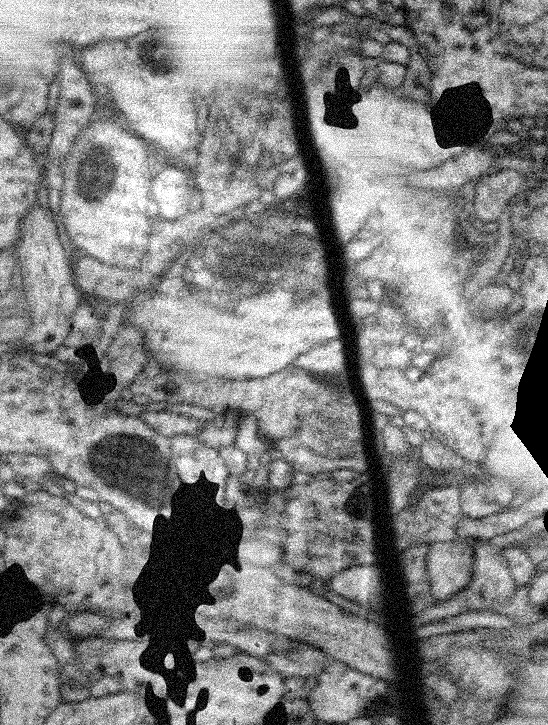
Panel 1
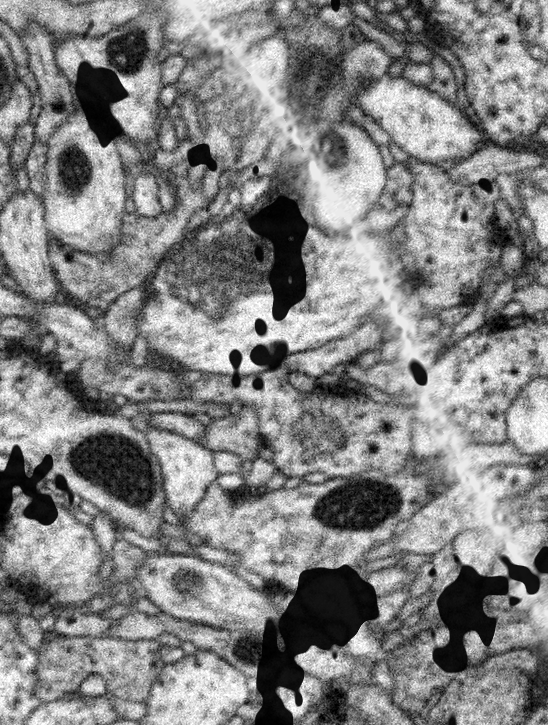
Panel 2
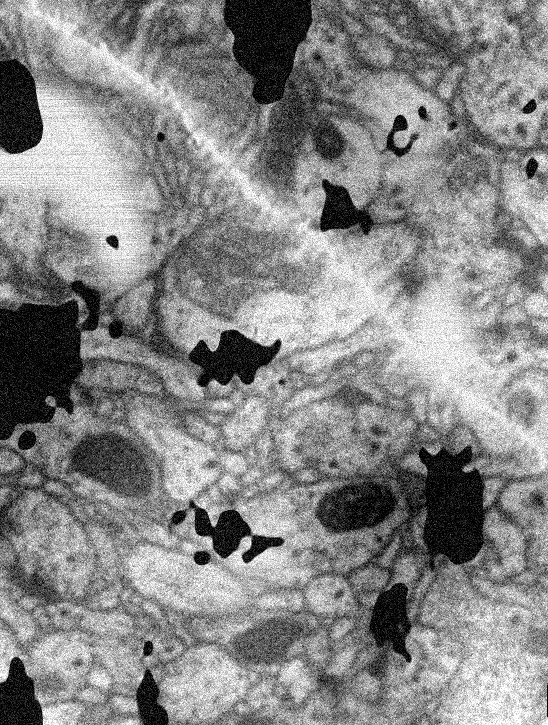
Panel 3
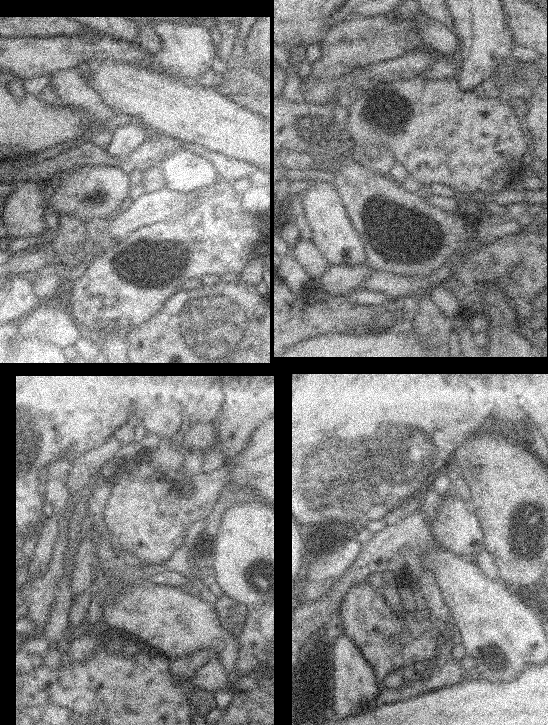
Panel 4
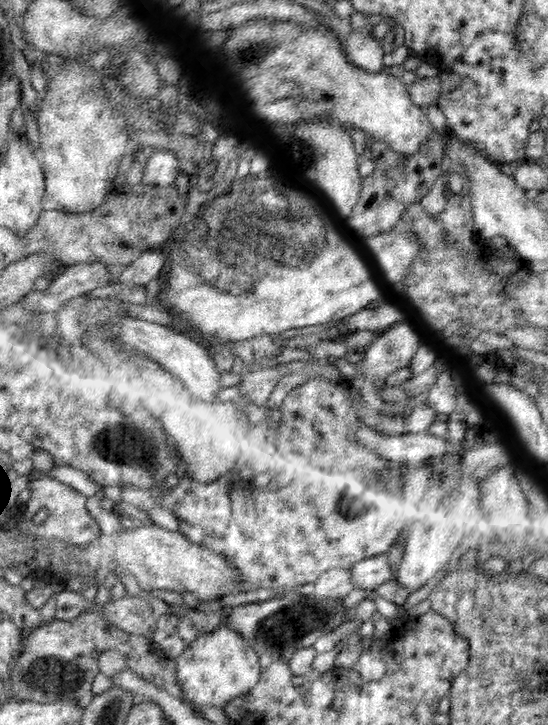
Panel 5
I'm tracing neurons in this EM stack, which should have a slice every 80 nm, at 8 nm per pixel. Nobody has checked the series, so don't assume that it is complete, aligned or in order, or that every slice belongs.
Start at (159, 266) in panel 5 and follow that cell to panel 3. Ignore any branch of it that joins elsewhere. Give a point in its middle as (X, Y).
(133, 309)

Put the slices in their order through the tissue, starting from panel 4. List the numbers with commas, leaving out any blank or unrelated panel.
4, 1, 2, 3, 5

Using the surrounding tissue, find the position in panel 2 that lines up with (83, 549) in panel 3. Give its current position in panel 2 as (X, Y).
(81, 552)

